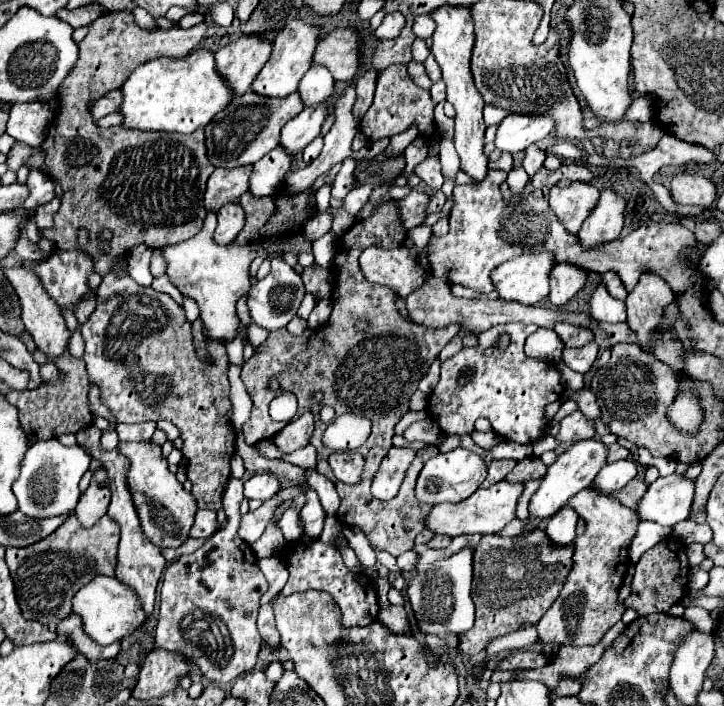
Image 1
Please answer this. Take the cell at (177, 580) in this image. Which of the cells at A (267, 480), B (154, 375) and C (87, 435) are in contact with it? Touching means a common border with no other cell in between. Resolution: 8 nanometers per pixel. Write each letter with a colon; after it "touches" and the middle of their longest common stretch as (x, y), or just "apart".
A: touches (243, 491)
B: touches (223, 492)
C: touches (162, 571)

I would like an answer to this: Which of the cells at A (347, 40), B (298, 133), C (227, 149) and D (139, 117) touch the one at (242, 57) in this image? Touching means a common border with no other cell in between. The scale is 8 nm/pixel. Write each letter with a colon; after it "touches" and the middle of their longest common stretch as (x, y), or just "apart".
A: apart
B: apart
C: touches (241, 94)
D: touches (222, 76)

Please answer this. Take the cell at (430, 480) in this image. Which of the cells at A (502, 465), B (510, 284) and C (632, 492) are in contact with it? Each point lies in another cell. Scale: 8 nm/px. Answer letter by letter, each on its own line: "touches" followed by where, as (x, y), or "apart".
A: touches (485, 478)
B: apart
C: apart

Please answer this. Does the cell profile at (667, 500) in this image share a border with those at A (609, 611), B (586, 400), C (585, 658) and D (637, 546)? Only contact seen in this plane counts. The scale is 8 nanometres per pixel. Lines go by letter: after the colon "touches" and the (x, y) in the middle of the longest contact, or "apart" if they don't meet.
A: touches (635, 516)
B: apart
C: apart
D: touches (656, 523)

